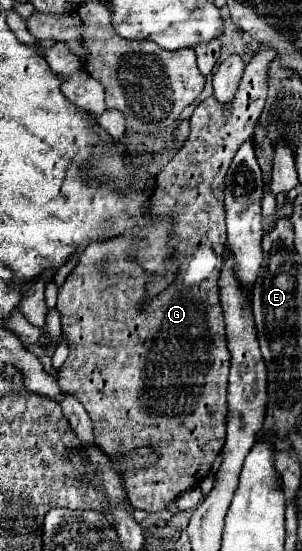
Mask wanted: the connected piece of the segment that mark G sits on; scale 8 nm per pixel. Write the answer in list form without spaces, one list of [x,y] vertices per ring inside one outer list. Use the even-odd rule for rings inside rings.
[[[259,44],[251,62],[245,66],[235,100],[229,106],[221,106],[215,98],[203,100],[191,116],[191,132],[183,148],[157,174],[151,196],[151,212],[153,216],[175,218],[171,236],[171,246],[175,248],[179,262],[175,282],[147,304],[141,304],[145,294],[145,274],[131,258],[127,258],[131,252],[131,238],[121,236],[87,246],[79,256],[79,264],[59,288],[57,310],[61,312],[63,336],[69,346],[69,356],[61,366],[61,376],[57,376],[61,390],[65,394],[73,394],[85,406],[95,428],[95,442],[109,456],[121,456],[141,446],[153,446],[161,454],[157,464],[145,470],[129,472],[129,478],[125,478],[127,498],[135,510],[161,512],[177,498],[177,494],[199,486],[225,444],[227,376],[231,354],[225,348],[225,322],[217,286],[225,250],[223,182],[235,152],[241,142],[251,138],[253,126],[263,112],[267,98],[267,68],[275,56],[277,52],[271,46]],[[95,264],[103,266],[107,276],[95,274]]]

